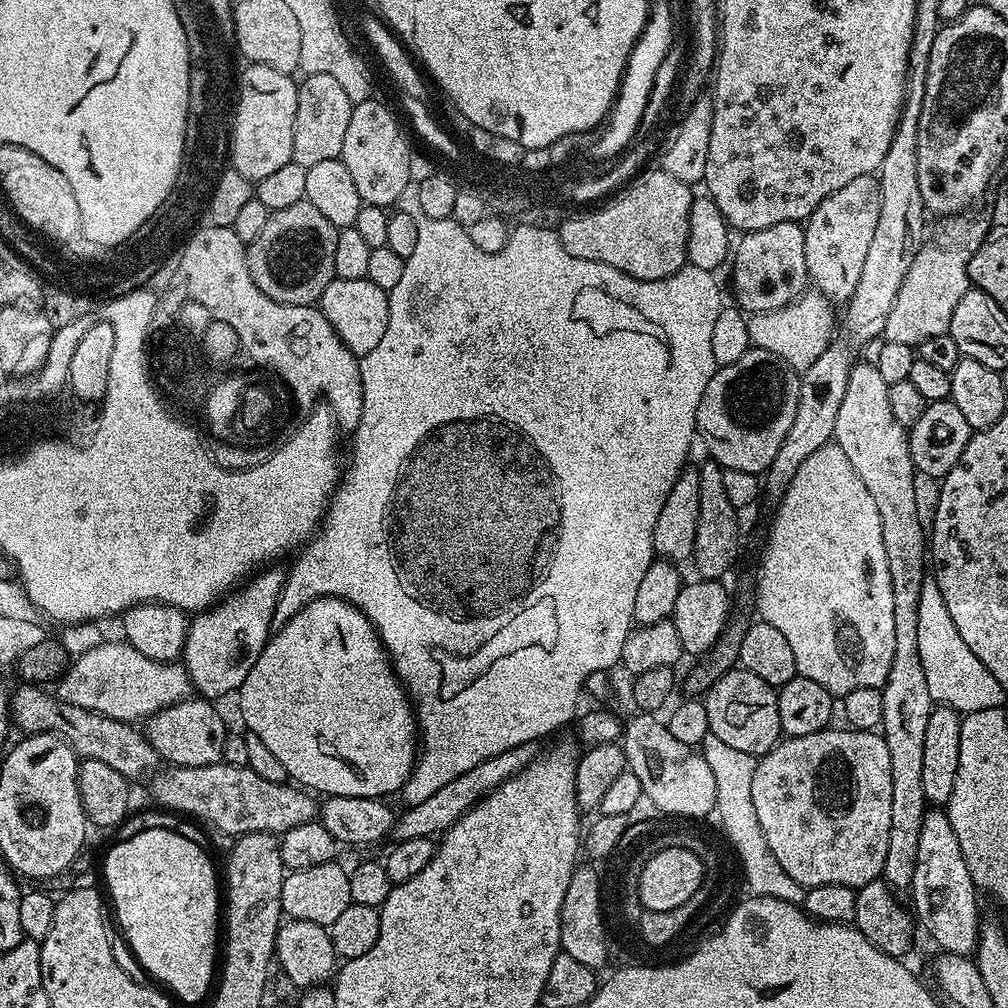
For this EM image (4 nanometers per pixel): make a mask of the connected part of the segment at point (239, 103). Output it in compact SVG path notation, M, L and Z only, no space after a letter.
M265 64L243 65L230 117L230 166L253 182L292 163L294 114L298 114L298 84L289 73Z

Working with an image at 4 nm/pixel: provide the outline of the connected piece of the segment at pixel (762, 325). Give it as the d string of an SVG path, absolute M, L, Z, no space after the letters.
M808 290L778 310L753 315L748 322L750 338L755 347L782 358L791 368L803 370L809 368L814 358L818 358L818 354L832 343L838 328L838 316L832 311L834 305L831 300L820 292Z

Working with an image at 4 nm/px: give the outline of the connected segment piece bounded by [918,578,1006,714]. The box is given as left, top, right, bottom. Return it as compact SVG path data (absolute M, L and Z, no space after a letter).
M925 579L918 606L918 658L922 658L922 670L926 673L926 686L930 689L930 698L937 705L953 708L955 712L967 714L978 710L1000 708L1003 705L1006 689L974 658L974 650L962 642L950 610L946 610L946 601L942 599L942 590L938 590L935 579Z

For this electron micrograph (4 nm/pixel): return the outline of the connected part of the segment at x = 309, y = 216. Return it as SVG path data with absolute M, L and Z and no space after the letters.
M299 200L294 206L286 206L286 210L273 212L262 234L247 245L250 278L274 302L315 305L322 290L336 279L334 246L337 242L337 228L309 200Z

